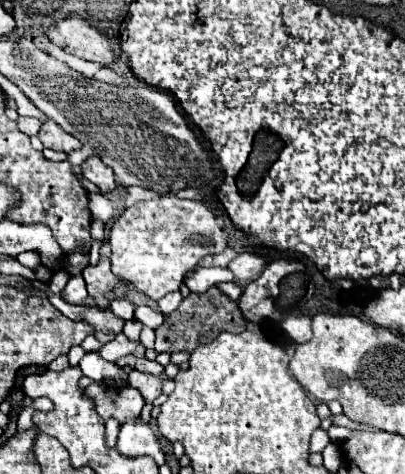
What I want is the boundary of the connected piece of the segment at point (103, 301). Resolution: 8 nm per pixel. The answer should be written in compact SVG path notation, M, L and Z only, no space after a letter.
M102 256L98 266L86 266L86 270L82 270L82 276L86 280L88 294L96 300L98 308L108 310L112 302L108 300L108 290L112 290L118 284L118 278L110 272L110 260Z

